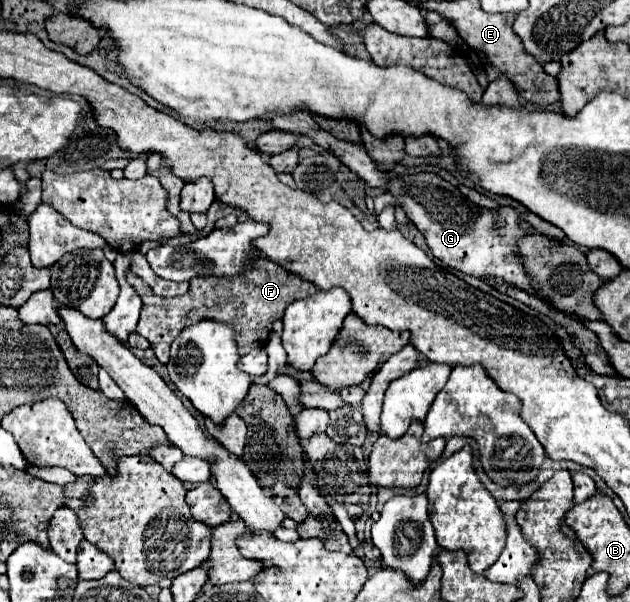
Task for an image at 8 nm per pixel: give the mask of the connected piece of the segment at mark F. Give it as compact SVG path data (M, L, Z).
M257 258L255 264L249 266L243 276L237 276L231 280L217 278L217 276L193 278L189 292L183 296L171 298L171 300L157 296L143 282L143 278L139 278L131 268L127 270L125 276L127 276L127 282L137 290L137 294L143 300L143 312L141 312L141 320L137 324L137 332L151 342L155 356L163 364L169 360L169 346L175 340L175 336L179 336L179 332L183 328L187 328L187 324L195 324L203 318L229 322L235 328L235 338L237 338L241 354L253 350L253 348L261 348L269 340L273 322L283 318L285 308L291 302L295 302L299 298L307 298L317 290L317 286L313 282L287 272L285 268L281 268L279 264L275 264L267 258Z

